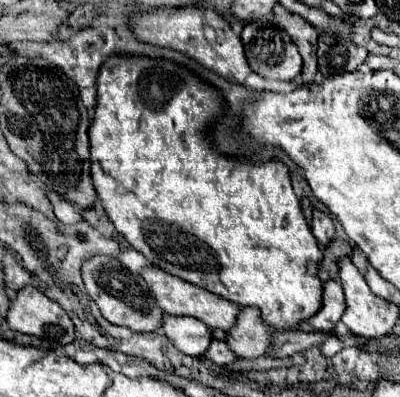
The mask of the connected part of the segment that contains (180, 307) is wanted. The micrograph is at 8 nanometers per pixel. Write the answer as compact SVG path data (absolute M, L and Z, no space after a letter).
M158 266L144 268L142 276L148 282L150 290L154 292L154 298L156 298L158 306L166 314L170 314L170 316L192 316L192 318L202 320L210 328L220 328L224 332L228 332L236 324L240 308L234 302L228 302L226 298L220 298L220 296L216 296L216 294L212 294L212 292L208 292L204 288L192 286L190 282L184 282L182 278L172 278L170 274L164 274L164 270L160 270Z

